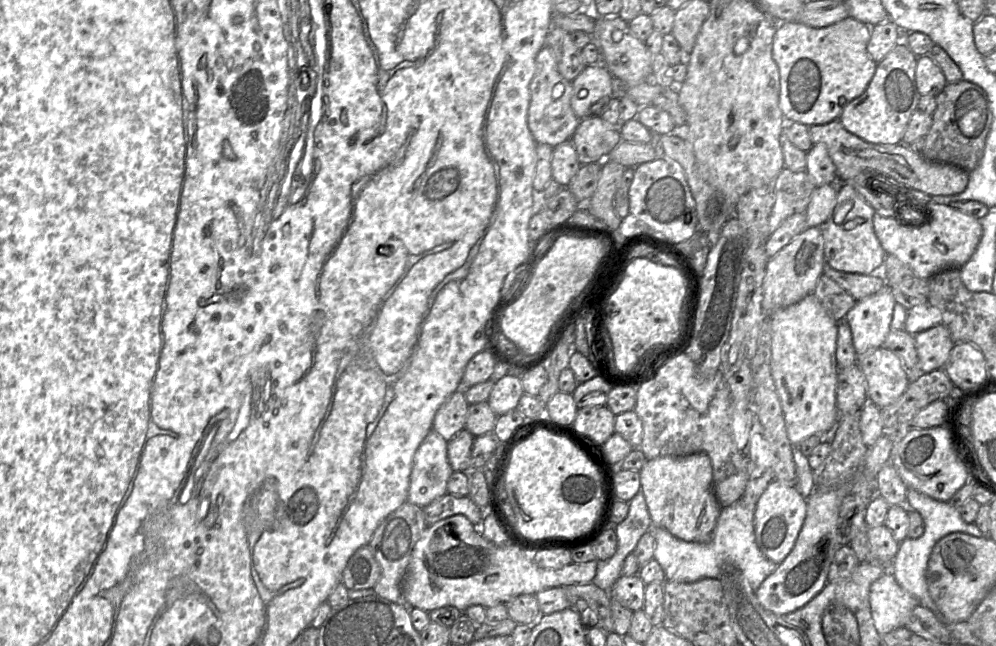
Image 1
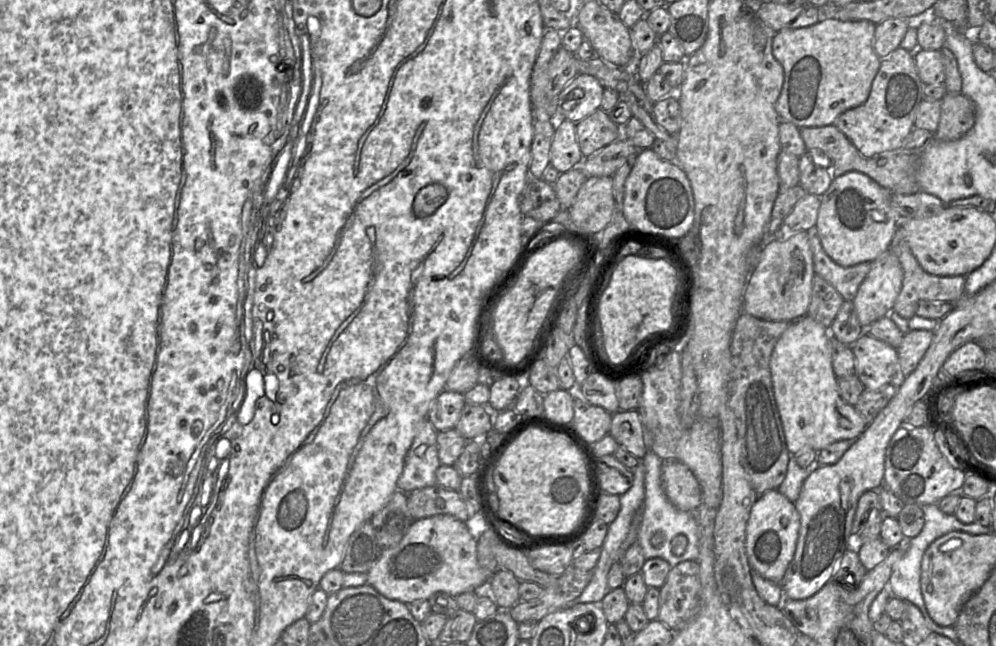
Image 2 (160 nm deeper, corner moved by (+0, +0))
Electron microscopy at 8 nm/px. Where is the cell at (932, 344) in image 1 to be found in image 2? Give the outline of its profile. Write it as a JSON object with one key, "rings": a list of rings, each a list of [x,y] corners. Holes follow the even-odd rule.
{"rings":[[[910,330],[904,335],[897,348],[899,358],[899,379],[905,379],[918,366],[933,340],[929,330]]]}

